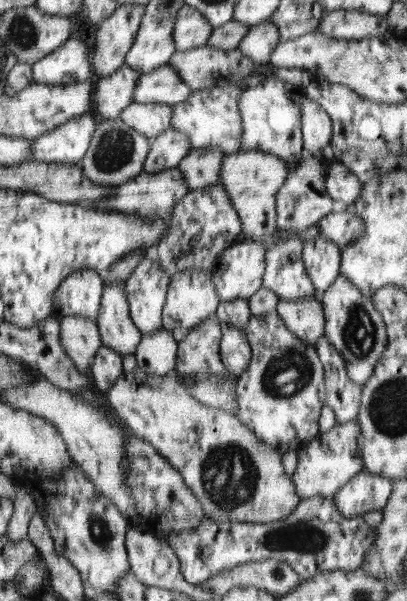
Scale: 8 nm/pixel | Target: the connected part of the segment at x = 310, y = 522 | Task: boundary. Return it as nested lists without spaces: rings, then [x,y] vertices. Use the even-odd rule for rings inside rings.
[[[311,497],[301,500],[293,513],[274,522],[225,523],[208,518],[193,531],[181,531],[177,535],[159,533],[158,537],[175,549],[183,578],[199,585],[213,574],[223,573],[233,566],[266,559],[284,561],[304,580],[323,571],[355,571],[362,565],[367,550],[375,545],[377,535],[363,516],[347,519],[341,515],[333,497]]]

